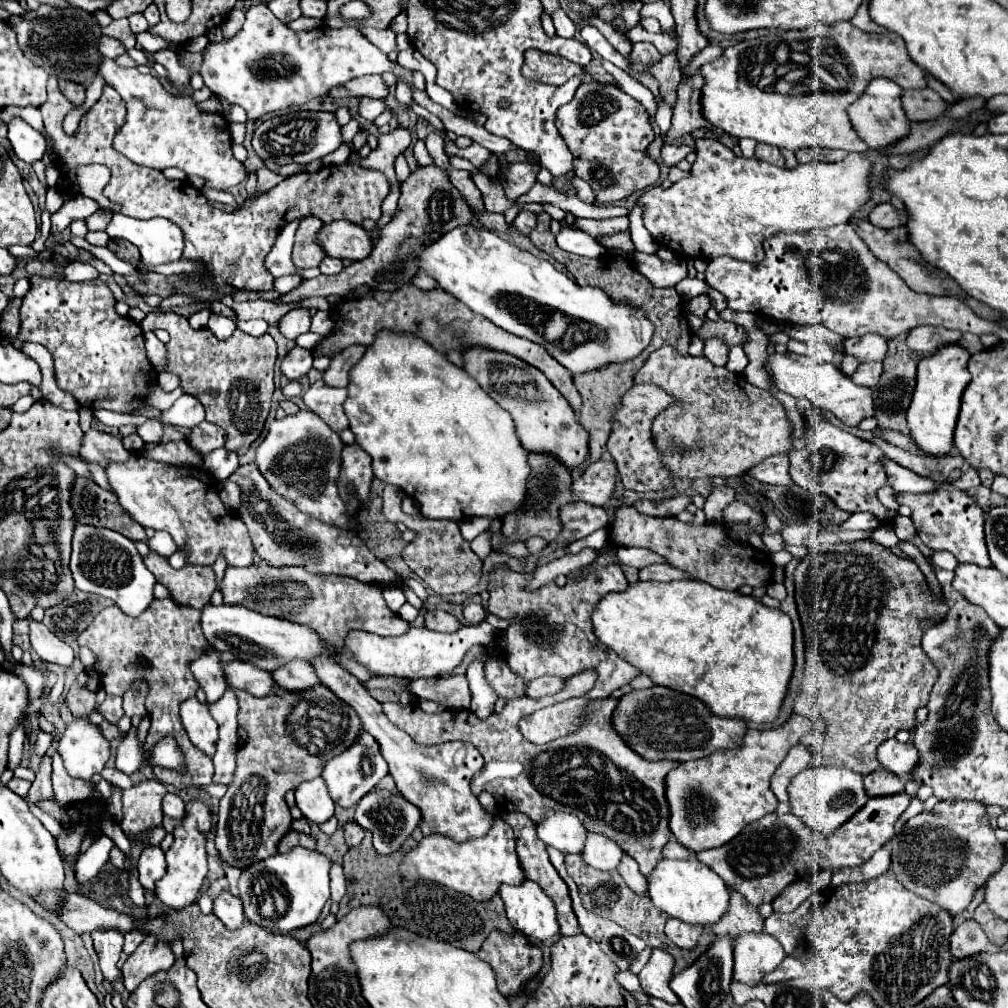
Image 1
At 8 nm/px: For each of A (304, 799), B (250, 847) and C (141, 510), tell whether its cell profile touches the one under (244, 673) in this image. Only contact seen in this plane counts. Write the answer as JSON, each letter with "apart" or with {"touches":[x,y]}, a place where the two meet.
{"A":"apart","B":{"touches":[253,693]},"C":"apart"}

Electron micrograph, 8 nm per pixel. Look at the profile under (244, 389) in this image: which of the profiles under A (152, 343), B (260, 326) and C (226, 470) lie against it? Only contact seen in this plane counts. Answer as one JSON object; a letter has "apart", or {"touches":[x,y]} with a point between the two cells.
{"A":{"touches":[165,357]},"B":{"touches":[250,334]},"C":{"touches":[231,450]}}

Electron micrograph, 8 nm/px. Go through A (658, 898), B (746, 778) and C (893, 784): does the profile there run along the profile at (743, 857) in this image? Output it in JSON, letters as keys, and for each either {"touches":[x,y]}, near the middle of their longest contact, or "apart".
{"A":{"touches":[713,871]},"B":{"touches":[737,835]},"C":{"touches":[887,795]}}

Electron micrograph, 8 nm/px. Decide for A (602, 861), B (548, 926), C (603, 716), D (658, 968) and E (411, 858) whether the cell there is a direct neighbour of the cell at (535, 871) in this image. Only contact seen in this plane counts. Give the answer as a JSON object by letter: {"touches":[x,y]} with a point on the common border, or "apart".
{"A":"apart","B":{"touches":[550,899]},"C":{"touches":[520,812]},"D":"apart","E":{"touches":[514,843]}}

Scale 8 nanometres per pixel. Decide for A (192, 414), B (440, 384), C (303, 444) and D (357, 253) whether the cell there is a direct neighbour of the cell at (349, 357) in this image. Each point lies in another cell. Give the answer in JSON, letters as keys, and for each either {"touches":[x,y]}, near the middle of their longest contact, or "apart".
{"A":"apart","B":{"touches":[353,367]},"C":"apart","D":"apart"}

